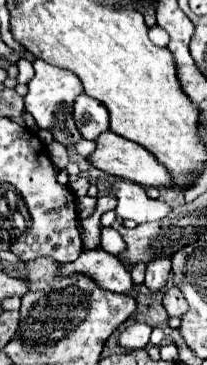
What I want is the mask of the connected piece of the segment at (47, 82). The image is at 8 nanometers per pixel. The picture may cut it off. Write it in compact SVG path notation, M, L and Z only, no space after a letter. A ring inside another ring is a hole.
M42 59L34 61L34 69L36 69L36 75L28 83L30 91L24 97L26 109L32 113L32 117L36 119L40 129L48 129L56 141L60 141L62 145L66 145L70 149L70 147L74 147L74 141L78 141L82 137L74 125L74 119L72 119L72 103L82 93L80 79L72 71L54 67L50 63L44 63Z

